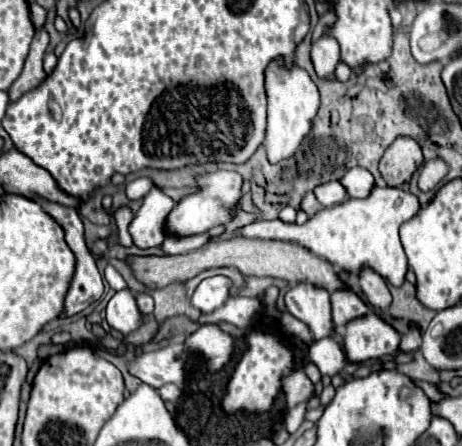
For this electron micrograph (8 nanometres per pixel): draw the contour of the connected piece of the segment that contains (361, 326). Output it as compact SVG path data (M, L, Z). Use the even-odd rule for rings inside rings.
M375 314L357 318L345 326L343 346L351 362L367 362L381 356L395 354L399 350L399 332Z

